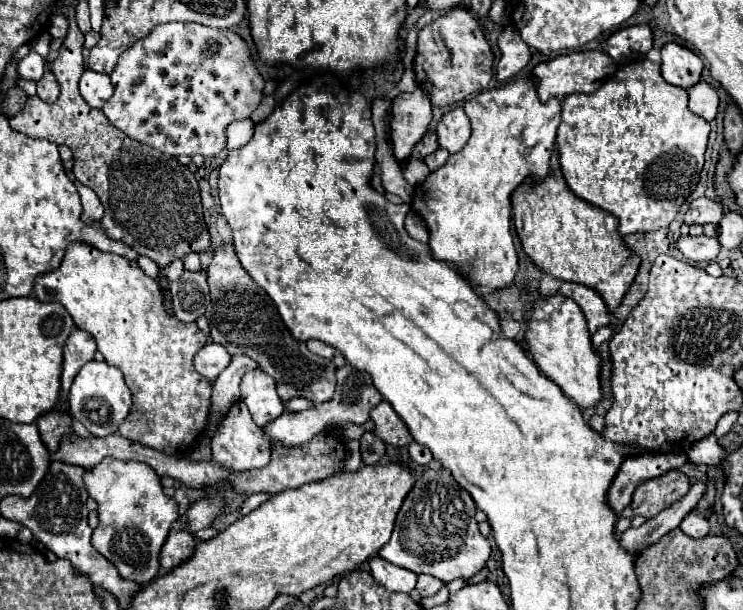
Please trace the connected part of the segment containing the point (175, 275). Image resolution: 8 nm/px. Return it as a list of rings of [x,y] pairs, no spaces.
[[[175,259],[166,269],[166,277],[169,281],[177,280],[185,270],[182,259]]]

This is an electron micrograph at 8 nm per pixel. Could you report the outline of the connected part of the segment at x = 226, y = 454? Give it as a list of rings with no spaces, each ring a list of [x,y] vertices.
[[[243,401],[235,403],[225,419],[221,421],[217,433],[211,439],[212,459],[219,461],[221,465],[235,469],[235,471],[249,471],[265,467],[271,459],[271,443],[267,443],[267,437],[263,435],[263,429],[257,427],[251,419],[251,413],[247,411],[247,405]]]

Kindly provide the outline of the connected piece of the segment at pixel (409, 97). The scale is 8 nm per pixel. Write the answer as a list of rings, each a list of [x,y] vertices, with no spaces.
[[[415,89],[413,93],[401,93],[391,105],[391,145],[397,161],[405,161],[415,143],[425,135],[431,121],[431,101],[427,93]]]

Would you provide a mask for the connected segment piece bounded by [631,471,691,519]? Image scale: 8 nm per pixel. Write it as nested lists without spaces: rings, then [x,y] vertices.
[[[667,471],[659,479],[639,485],[633,493],[631,507],[635,509],[635,515],[645,515],[651,519],[671,503],[679,501],[689,491],[689,487],[691,483],[687,475],[681,471]]]

